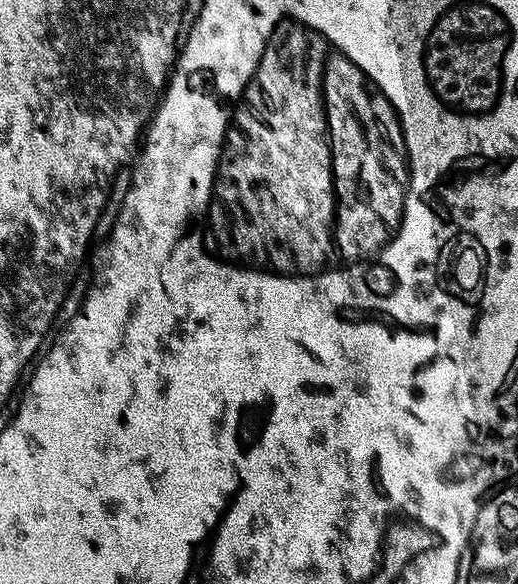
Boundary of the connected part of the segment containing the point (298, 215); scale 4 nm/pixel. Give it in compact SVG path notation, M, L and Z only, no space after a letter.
M283 20L271 32L260 56L260 64L250 78L246 106L242 106L241 112L238 112L238 122L242 122L242 130L246 130L246 146L242 146L242 150L234 154L234 166L222 166L222 178L218 178L218 206L214 206L214 230L218 230L218 242L222 242L222 250L226 250L226 254L238 254L238 258L254 258L254 262L266 262L266 266L278 266L278 270L314 270L318 262L323 262L322 254L326 254L326 246L330 246L328 232L330 225L334 223L336 209L330 136L326 132L326 106L322 102L322 73L327 53L328 43L322 34L302 22Z

